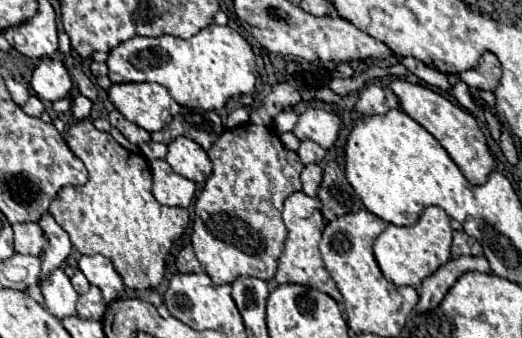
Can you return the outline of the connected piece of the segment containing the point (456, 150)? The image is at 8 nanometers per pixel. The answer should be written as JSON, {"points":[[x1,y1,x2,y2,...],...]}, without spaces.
{"points":[[391,79,385,87,389,91,393,91,393,95,399,101,399,107,411,119,415,119,421,127,425,127,443,145,443,149,459,165,461,173,467,177,469,183,479,185,479,183,487,181,487,175,489,175,489,171,493,171,495,163,493,163,493,157,489,153,487,141,485,141,481,129,477,127,477,120,471,113,459,105,453,105,449,99,431,91,429,87,415,85,415,83,409,83,405,79]]}

